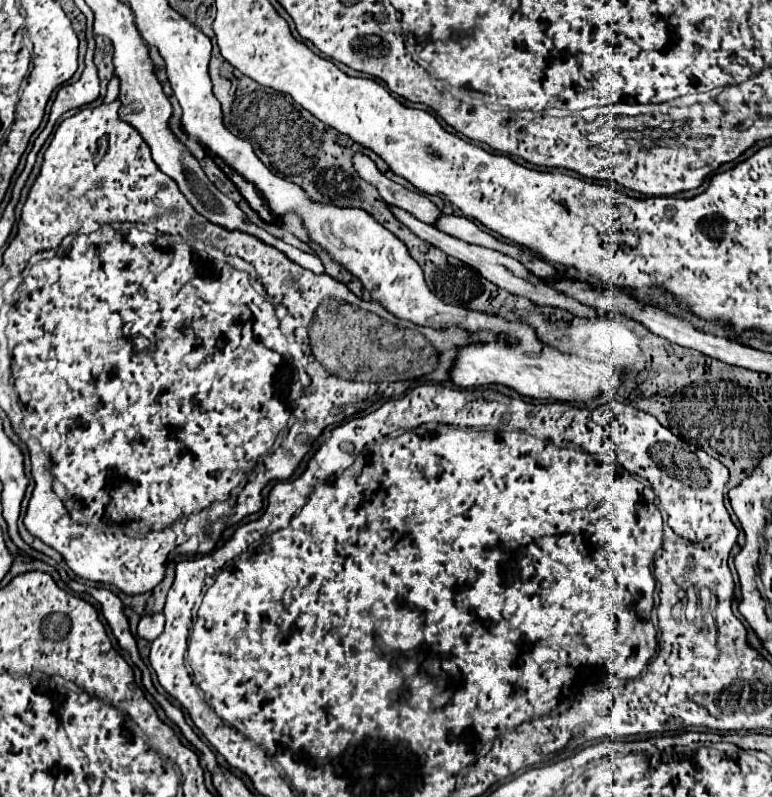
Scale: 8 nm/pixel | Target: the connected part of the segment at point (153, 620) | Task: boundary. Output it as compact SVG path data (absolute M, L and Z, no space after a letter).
M154 613L154 615L144 615L138 623L138 637L146 641L154 641L164 629L164 615Z

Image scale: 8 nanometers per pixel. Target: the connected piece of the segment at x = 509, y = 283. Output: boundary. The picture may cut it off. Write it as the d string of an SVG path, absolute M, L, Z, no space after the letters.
M390 207L390 209L392 209L392 213L396 213L396 219L400 219L404 225L408 225L408 229L412 229L420 239L424 239L424 241L436 245L438 249L442 249L444 253L448 253L448 255L452 255L452 257L464 261L466 265L470 265L470 267L474 267L476 271L480 271L484 279L488 279L490 283L494 283L494 285L498 285L498 287L502 287L502 289L508 289L510 293L524 295L524 297L528 297L530 301L534 301L536 305L562 307L562 309L566 309L566 311L570 311L570 313L574 313L574 315L578 315L578 317L588 317L588 319L592 319L592 317L604 317L604 315L606 315L606 313L602 313L602 311L598 311L598 309L594 309L594 307L590 307L590 305L584 305L584 303L576 301L574 297L568 297L568 295L560 293L558 289L546 285L542 279L538 279L536 275L532 275L520 261L516 261L516 259L512 259L512 257L508 257L508 255L504 255L504 253L498 253L498 251L492 251L492 249L486 249L486 247L478 247L478 245L470 245L470 243L466 243L466 241L462 241L462 239L456 239L456 237L452 237L452 235L442 233L440 229L432 229L432 225L424 225L422 221L416 221L416 217L412 217L410 213L404 213L402 209L396 209L396 207Z

